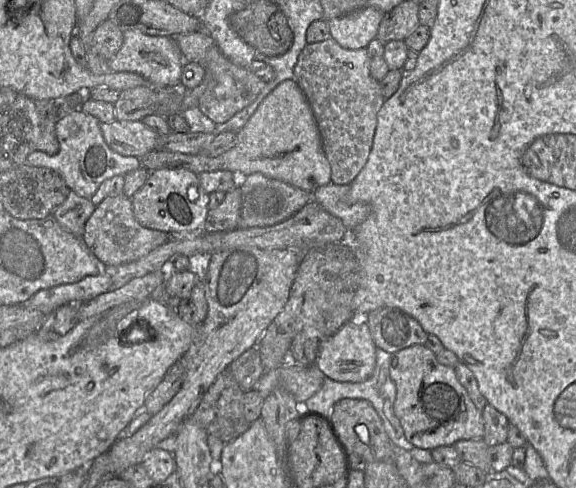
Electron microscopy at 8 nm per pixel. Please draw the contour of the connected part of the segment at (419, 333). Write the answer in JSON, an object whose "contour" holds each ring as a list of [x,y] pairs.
{"contour":[[[382,307],[364,315],[376,348],[394,354],[413,345],[424,345],[428,334],[412,316],[395,307]]]}

